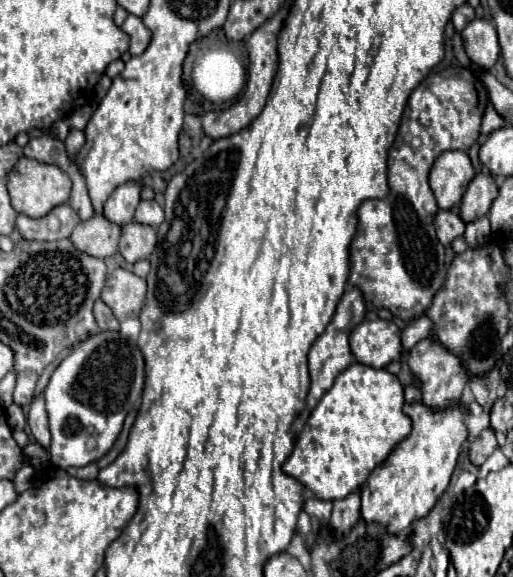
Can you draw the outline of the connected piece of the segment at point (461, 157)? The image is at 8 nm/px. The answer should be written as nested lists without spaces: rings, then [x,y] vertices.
[[[443,152],[431,168],[429,186],[437,198],[439,208],[449,210],[459,204],[467,184],[473,180],[475,170],[467,152]]]

